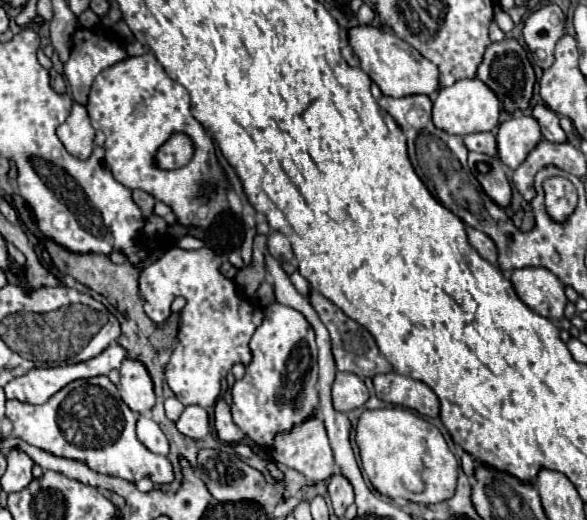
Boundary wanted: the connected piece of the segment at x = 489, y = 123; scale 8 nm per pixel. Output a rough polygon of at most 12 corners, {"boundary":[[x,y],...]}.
{"boundary":[[479,79],[439,91],[433,123],[453,135],[493,131],[503,107]]}

